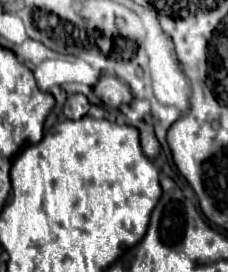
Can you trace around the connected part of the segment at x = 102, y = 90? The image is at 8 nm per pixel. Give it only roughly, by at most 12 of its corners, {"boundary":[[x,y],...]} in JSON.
{"boundary":[[102,75],[94,93],[104,105],[132,101],[130,87],[114,75]]}

